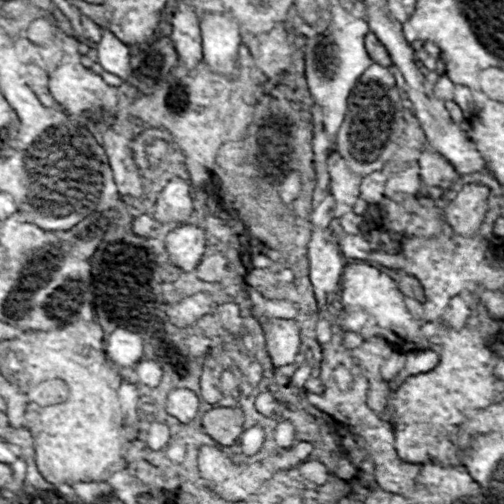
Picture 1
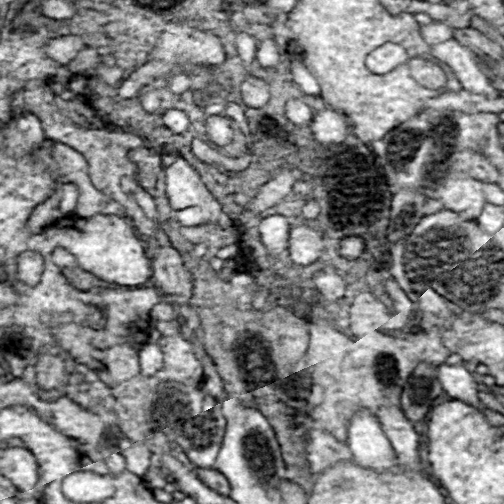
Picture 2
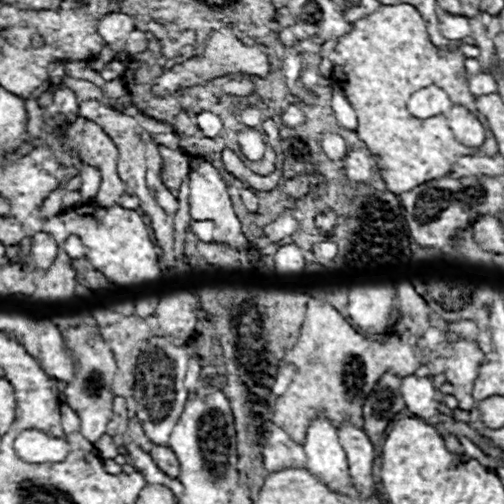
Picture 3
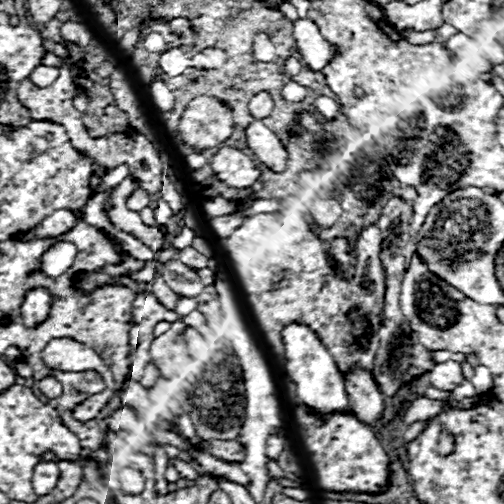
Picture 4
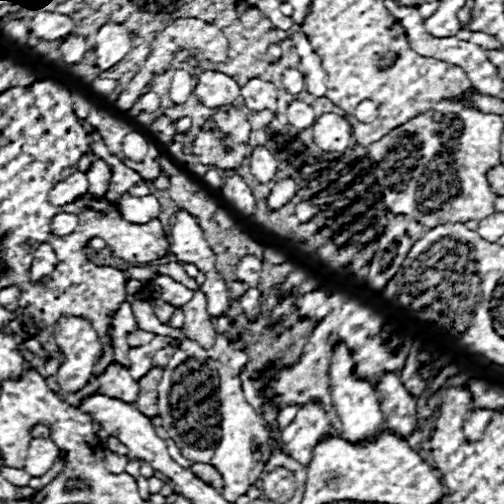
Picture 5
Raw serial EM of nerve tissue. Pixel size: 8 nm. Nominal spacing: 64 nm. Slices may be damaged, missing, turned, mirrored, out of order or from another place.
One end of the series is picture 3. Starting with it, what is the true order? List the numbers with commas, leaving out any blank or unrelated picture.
3, 2, 1, 5, 4

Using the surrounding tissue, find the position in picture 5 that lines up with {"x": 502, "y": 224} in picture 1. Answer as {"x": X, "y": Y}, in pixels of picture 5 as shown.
{"x": 35, "y": 349}

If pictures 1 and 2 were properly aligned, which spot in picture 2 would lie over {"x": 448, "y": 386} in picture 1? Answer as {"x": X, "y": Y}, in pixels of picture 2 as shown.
{"x": 11, "y": 198}

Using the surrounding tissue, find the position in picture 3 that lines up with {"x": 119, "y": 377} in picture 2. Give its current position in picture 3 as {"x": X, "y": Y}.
{"x": 112, "y": 316}

